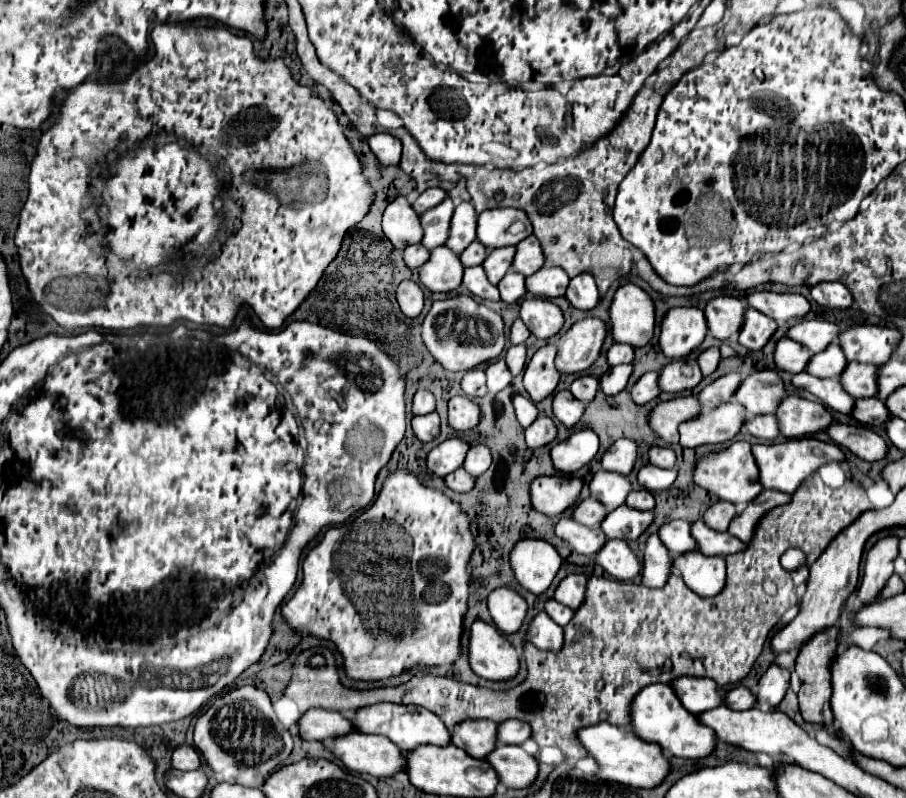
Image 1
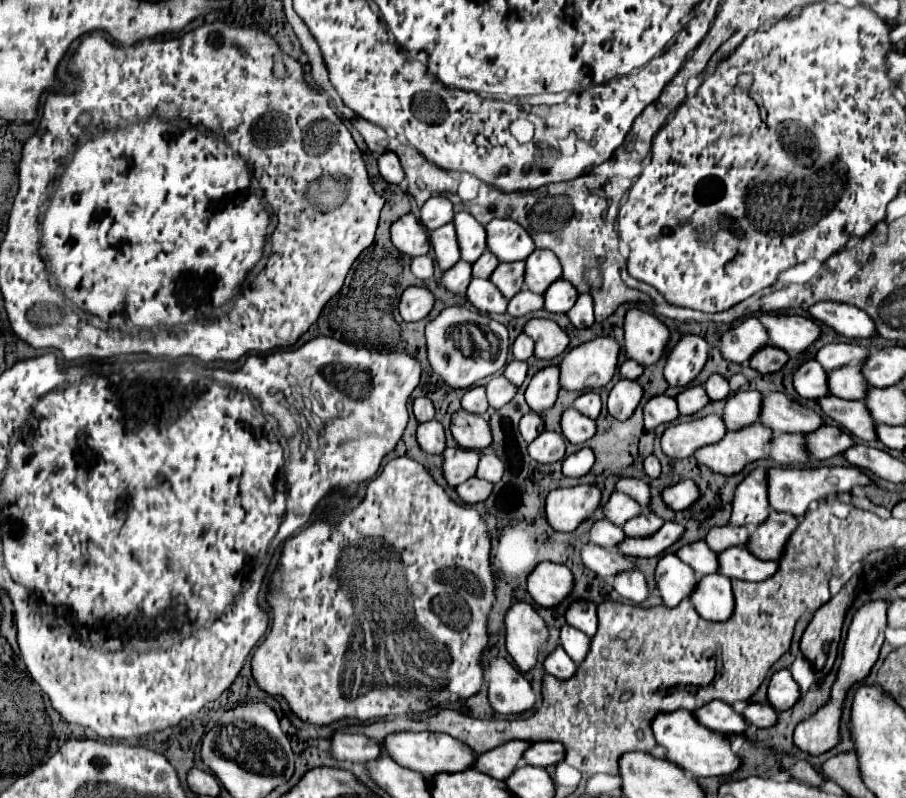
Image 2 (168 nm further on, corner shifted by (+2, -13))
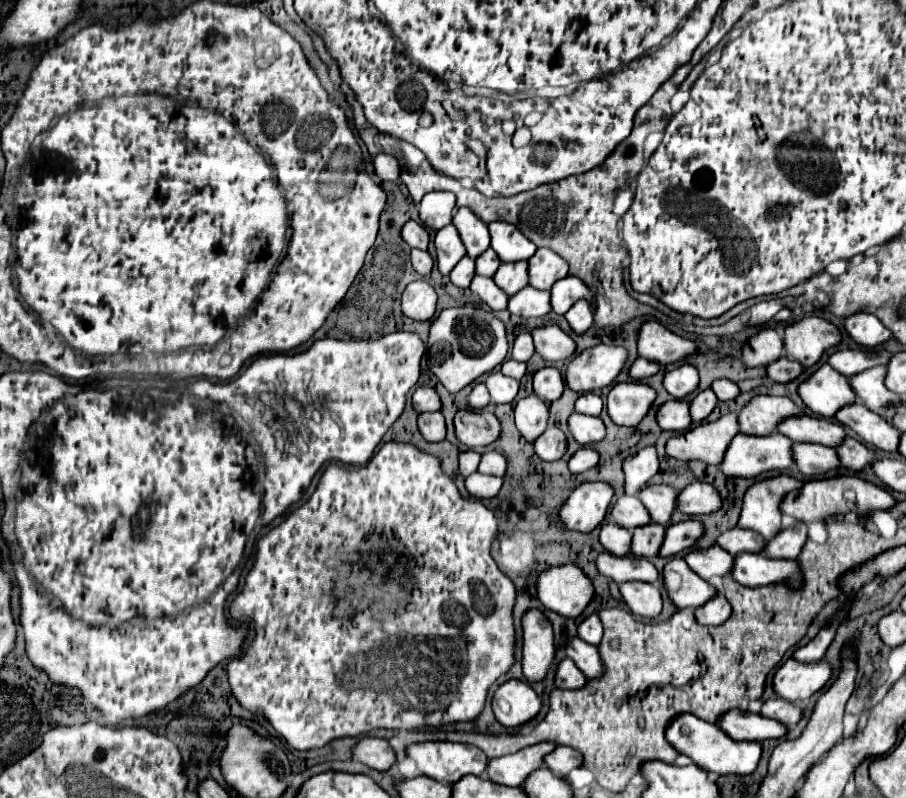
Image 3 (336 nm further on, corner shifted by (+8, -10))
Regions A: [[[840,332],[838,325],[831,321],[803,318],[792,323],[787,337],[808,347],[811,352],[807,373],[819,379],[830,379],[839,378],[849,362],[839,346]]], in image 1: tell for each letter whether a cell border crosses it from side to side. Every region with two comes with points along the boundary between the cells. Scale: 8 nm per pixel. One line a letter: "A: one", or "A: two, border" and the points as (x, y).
A: two, border (838, 344), (832, 342), (824, 350), (812, 355)

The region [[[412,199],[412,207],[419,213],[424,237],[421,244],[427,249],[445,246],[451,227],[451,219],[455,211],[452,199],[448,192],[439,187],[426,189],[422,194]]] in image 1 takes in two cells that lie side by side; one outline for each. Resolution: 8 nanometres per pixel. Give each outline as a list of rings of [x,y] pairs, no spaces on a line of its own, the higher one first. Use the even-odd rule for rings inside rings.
[[[431,187],[426,189],[422,194],[416,195],[412,199],[412,207],[416,213],[420,215],[426,213],[428,210],[432,210],[434,207],[439,206],[439,203],[443,203],[444,199],[447,199],[448,192],[439,187]]]
[[[447,196],[443,203],[420,216],[421,226],[424,230],[424,237],[421,244],[427,249],[445,246],[451,227],[451,219],[455,211],[452,199]]]

